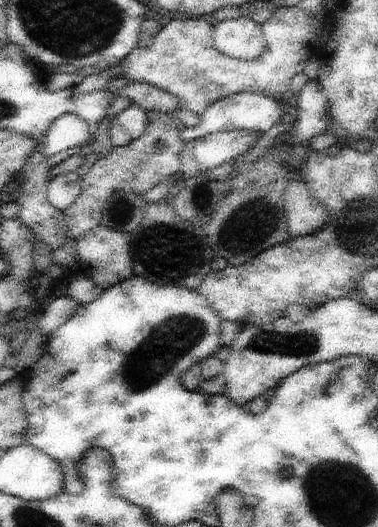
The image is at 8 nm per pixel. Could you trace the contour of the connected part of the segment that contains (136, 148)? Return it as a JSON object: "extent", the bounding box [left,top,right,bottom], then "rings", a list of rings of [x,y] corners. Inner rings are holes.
{"extent":[63,110,185,239],"rings":[[[150,110],[147,112],[148,128],[137,140],[127,146],[114,147],[107,156],[99,156],[97,162],[83,177],[80,197],[63,212],[63,224],[67,232],[78,239],[100,224],[104,202],[116,192],[125,191],[144,196],[153,187],[164,183],[181,170],[180,153],[185,148],[182,134],[185,125],[174,114]]]}

